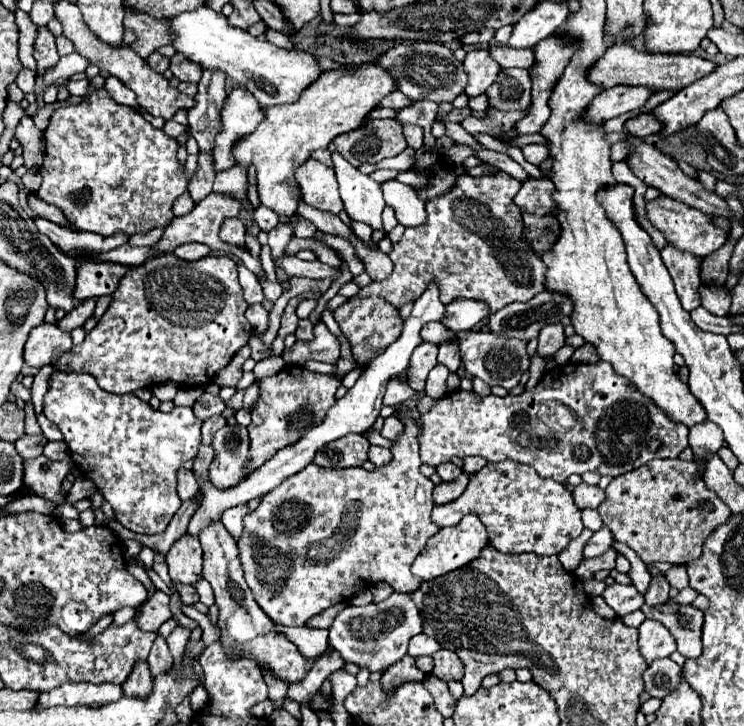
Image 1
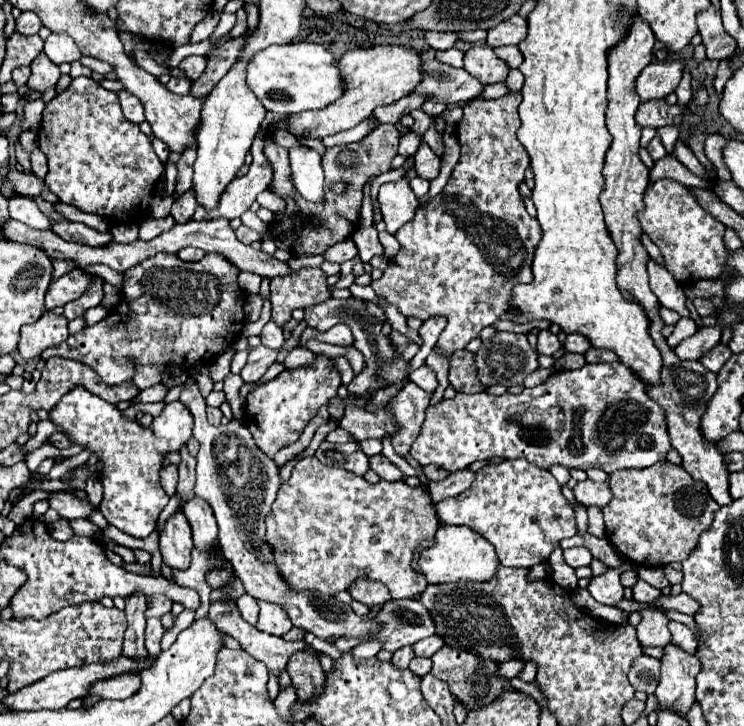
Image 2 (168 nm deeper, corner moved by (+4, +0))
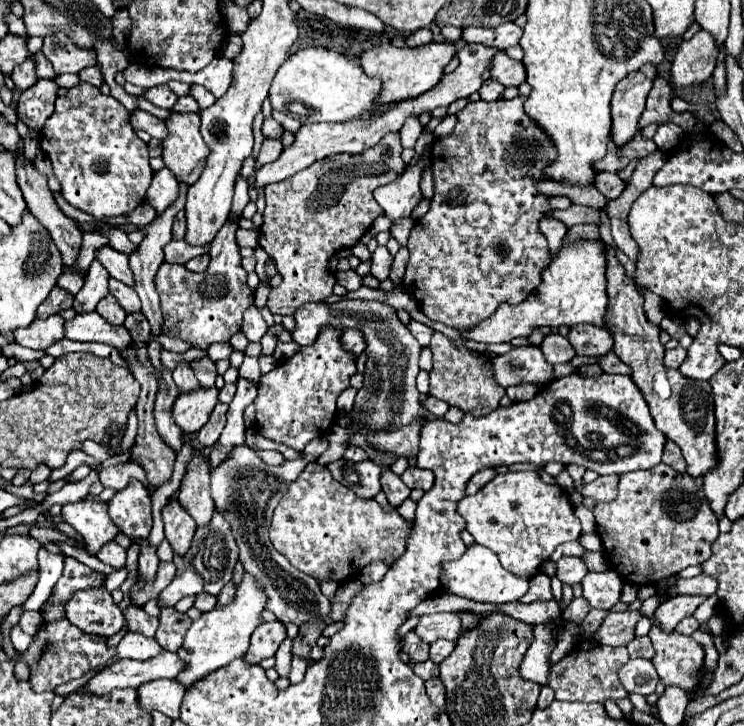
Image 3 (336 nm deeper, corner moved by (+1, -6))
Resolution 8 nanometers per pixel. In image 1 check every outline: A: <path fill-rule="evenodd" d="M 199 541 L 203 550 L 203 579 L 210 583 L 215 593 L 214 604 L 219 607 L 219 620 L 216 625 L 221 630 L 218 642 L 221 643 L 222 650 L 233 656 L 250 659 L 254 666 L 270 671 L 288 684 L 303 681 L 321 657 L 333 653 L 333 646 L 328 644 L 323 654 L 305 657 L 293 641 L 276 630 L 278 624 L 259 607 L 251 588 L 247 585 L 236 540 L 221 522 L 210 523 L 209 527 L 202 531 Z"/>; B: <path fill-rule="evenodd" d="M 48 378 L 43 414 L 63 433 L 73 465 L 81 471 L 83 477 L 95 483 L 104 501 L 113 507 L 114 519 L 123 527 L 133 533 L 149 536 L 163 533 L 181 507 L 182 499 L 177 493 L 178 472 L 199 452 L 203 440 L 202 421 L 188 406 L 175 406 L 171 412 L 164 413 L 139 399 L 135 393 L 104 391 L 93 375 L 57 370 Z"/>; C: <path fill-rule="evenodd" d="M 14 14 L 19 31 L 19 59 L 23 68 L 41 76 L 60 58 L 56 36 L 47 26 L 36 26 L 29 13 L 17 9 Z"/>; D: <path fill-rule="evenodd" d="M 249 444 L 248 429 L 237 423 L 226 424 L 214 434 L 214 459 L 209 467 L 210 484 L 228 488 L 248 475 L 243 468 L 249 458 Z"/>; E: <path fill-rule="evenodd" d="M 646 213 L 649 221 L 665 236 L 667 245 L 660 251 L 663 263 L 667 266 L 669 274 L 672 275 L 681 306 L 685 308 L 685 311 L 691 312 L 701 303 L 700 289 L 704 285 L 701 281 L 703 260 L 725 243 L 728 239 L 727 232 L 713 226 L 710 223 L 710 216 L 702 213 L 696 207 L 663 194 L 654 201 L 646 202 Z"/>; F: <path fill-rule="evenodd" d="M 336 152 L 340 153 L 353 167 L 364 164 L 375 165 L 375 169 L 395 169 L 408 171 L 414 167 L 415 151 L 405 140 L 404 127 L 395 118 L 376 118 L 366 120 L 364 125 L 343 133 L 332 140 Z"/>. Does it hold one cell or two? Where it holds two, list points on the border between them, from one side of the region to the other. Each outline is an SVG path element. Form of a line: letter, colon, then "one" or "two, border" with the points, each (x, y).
A: one
B: one
C: two, border (38, 26), (33, 43), (33, 55), (38, 75)
D: one
E: two, border (667, 242), (671, 242), (679, 248), (704, 257)
F: two, border (407, 145), (395, 156), (382, 158), (375, 165)

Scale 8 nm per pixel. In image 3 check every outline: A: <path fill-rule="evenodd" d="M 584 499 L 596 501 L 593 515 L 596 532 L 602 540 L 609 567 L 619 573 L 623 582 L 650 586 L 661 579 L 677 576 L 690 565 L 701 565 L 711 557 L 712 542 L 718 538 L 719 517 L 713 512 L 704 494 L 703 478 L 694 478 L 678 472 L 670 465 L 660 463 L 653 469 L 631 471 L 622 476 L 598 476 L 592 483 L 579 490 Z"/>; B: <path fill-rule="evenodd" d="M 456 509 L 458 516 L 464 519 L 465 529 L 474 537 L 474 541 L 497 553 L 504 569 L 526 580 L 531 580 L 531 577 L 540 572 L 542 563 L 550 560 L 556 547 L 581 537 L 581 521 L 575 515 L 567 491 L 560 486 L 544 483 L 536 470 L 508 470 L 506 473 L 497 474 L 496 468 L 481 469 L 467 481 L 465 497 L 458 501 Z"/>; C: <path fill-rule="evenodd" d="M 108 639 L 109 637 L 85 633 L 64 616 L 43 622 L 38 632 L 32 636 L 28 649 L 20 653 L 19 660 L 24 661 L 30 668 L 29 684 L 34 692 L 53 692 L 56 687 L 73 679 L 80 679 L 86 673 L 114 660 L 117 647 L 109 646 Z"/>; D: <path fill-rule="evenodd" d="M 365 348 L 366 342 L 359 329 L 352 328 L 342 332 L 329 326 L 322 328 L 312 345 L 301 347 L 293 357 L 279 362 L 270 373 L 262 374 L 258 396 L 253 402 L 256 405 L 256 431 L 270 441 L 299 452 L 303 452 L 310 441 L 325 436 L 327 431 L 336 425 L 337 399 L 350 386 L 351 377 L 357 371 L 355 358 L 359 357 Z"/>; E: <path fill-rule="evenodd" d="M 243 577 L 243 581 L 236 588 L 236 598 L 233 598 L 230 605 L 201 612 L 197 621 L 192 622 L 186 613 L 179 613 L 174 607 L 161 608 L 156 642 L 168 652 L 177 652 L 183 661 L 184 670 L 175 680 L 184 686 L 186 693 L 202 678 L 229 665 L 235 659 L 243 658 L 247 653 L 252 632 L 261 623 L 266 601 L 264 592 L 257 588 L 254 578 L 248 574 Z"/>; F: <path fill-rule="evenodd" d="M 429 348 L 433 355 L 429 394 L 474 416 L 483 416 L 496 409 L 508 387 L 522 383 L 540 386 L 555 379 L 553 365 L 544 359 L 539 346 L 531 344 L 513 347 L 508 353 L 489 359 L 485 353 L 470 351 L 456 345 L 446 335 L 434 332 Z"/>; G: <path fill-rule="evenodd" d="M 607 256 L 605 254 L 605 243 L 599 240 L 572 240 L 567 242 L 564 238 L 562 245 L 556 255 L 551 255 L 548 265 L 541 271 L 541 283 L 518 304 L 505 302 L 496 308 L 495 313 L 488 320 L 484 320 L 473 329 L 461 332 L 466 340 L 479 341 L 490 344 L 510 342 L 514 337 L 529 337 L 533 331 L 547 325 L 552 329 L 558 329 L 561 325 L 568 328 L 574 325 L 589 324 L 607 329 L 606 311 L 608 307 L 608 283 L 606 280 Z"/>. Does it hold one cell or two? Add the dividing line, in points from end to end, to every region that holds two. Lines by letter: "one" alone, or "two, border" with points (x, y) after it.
A: two, border (620, 476), (616, 496), (608, 502), (598, 502), (596, 504)
B: two, border (497, 474), (477, 492), (465, 496)
C: one
D: two, border (343, 332), (339, 337), (339, 343), (355, 357)
E: two, border (193, 622), (187, 629), (177, 651)
F: two, border (491, 359), (490, 365), (493, 377), (504, 390)
G: one

